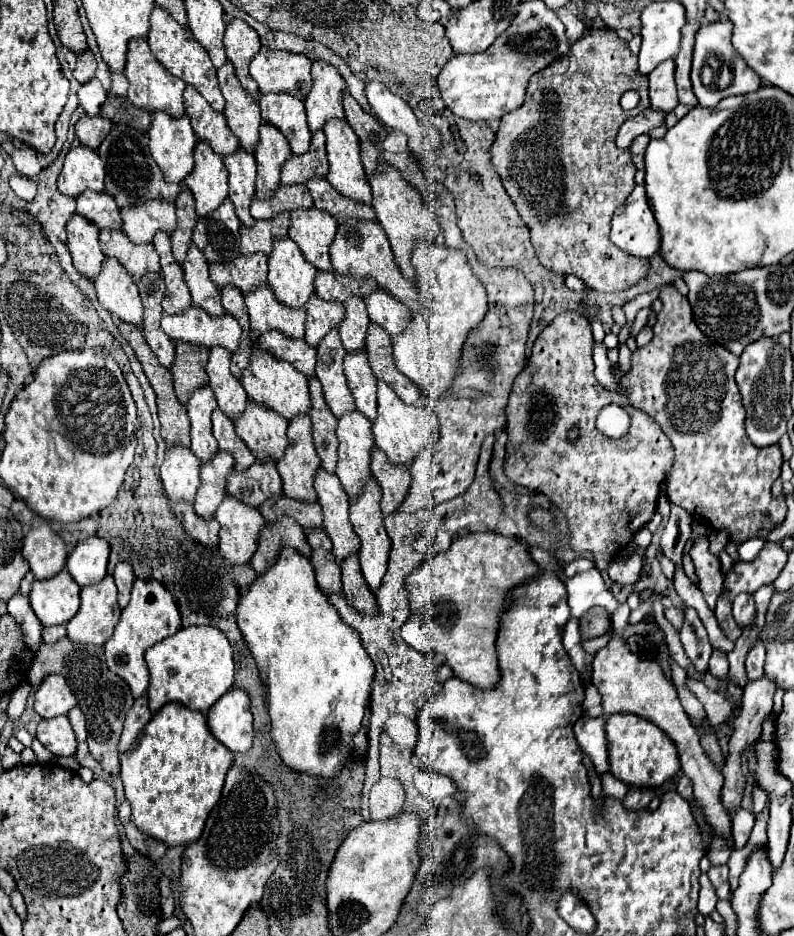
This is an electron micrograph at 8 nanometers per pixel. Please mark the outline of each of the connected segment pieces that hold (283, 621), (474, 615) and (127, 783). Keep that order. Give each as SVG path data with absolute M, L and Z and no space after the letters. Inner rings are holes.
M283 549L277 563L255 579L249 591L239 599L237 625L257 663L263 685L267 685L267 707L271 715L271 735L281 763L293 771L335 777L353 757L353 735L359 731L375 667L361 645L359 633L339 619L339 613L315 585L313 565L295 549Z
M493 531L487 533L467 533L453 537L449 551L437 553L433 561L415 569L407 577L407 589L411 593L413 617L401 627L401 637L407 645L423 653L443 653L447 665L453 673L477 689L493 689L501 681L497 665L497 633L499 633L499 615L505 611L511 591L517 585L525 585L529 579L535 579L539 573L537 563L531 559L527 547L515 537L505 537Z
M181 703L163 705L143 729L137 747L123 753L119 759L125 799L131 805L131 821L137 825L137 829L143 829L143 833L147 833L149 837L163 841L167 847L193 843L201 837L205 819L219 801L225 775L233 765L233 755L211 735L205 715L187 709Z

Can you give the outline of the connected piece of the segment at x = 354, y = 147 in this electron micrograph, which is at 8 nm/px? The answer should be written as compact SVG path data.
M331 119L323 127L323 131L327 137L327 157L329 157L327 181L341 195L369 205L371 187L363 171L355 131L349 127L347 121L341 119Z

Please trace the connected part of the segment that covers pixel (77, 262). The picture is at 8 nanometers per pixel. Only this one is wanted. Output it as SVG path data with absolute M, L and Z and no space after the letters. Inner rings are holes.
M73 215L67 223L67 247L73 255L75 269L83 277L95 279L95 275L101 273L105 257L99 247L99 229L95 225L79 215Z

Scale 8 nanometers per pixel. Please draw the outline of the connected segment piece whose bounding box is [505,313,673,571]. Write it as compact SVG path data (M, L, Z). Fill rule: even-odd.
M561 313L547 325L533 345L527 367L513 383L507 405L507 461L505 475L515 483L543 493L557 505L567 519L573 551L591 551L597 569L607 569L615 555L633 539L633 535L653 517L661 481L671 469L673 449L671 441L661 433L659 425L643 411L635 409L619 393L611 393L599 385L593 375L593 329L591 323L579 313ZM617 403L631 415L629 433L621 439L611 439L595 429L595 417L601 407ZM579 427L575 443L569 441L569 431Z

